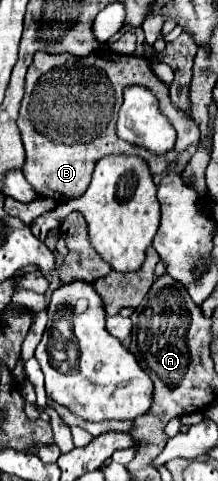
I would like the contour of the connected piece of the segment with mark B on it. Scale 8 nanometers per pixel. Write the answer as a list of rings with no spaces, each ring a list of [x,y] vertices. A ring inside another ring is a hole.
[[[95,51],[87,57],[75,57],[69,53],[37,53],[27,71],[27,87],[17,125],[25,147],[25,179],[37,195],[51,197],[57,203],[81,197],[91,181],[93,165],[105,155],[139,155],[149,163],[153,175],[161,175],[167,171],[169,163],[175,161],[189,145],[197,143],[201,135],[197,123],[185,111],[177,111],[171,105],[169,89],[155,77],[143,57],[119,55],[115,51]],[[131,85],[143,85],[155,93],[161,113],[177,131],[177,141],[171,153],[155,157],[149,149],[139,149],[115,133],[115,117],[123,103],[123,89]]]

